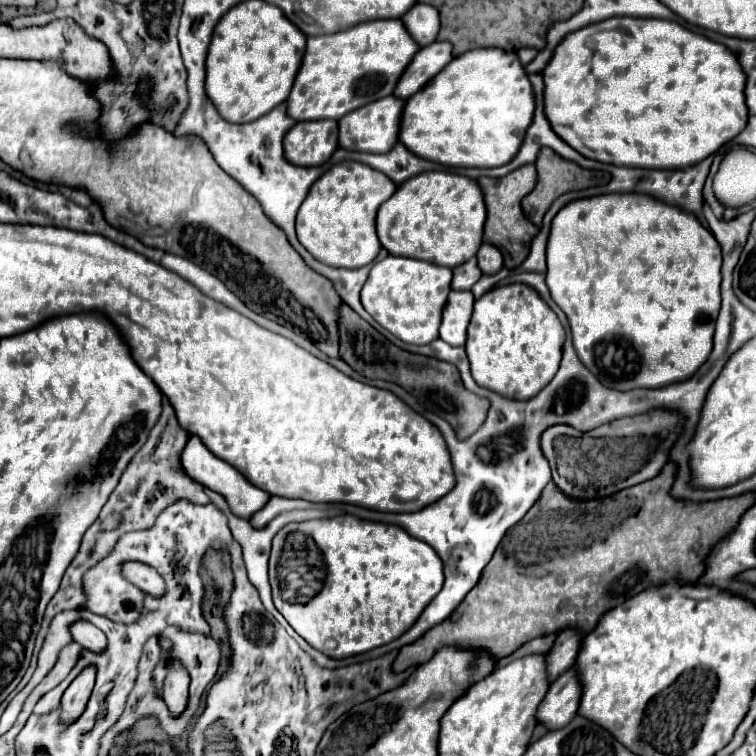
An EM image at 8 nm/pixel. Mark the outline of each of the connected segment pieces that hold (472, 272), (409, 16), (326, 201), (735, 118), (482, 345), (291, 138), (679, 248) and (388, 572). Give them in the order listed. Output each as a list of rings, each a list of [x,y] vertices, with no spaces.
[[[474,259],[454,267],[452,271],[454,271],[452,289],[470,289],[482,277],[482,271],[478,271],[478,265],[474,263]]]
[[[416,3],[404,17],[402,17],[406,29],[410,23],[410,35],[422,45],[430,45],[436,41],[440,33],[440,13],[436,7],[426,5],[426,3]]]
[[[336,163],[310,187],[300,205],[296,217],[300,243],[314,255],[314,259],[330,267],[358,269],[372,263],[382,247],[376,235],[376,211],[394,191],[396,185],[386,175],[364,163]]]
[[[612,17],[602,23],[592,23],[590,27],[584,27],[582,31],[576,31],[574,35],[566,35],[566,39],[558,45],[554,51],[554,57],[546,65],[544,75],[544,103],[546,103],[546,117],[552,125],[552,129],[578,153],[584,157],[596,159],[600,163],[612,163],[612,165],[624,165],[624,167],[642,167],[642,169],[684,169],[694,163],[700,163],[702,159],[710,157],[714,151],[718,151],[724,143],[734,139],[748,123],[748,107],[744,101],[744,87],[746,87],[746,75],[742,75],[742,67],[736,59],[736,55],[686,27],[682,27],[676,21],[666,19],[636,19],[636,17]]]
[[[522,283],[494,287],[474,303],[474,315],[468,325],[466,353],[472,377],[480,387],[502,397],[526,401],[538,395],[556,375],[562,339],[564,329],[556,313],[532,287]]]
[[[300,121],[284,137],[286,159],[294,165],[322,165],[338,149],[338,121]]]
[[[612,193],[568,203],[552,221],[546,285],[566,313],[580,361],[604,387],[656,389],[686,381],[712,351],[720,311],[720,247],[698,219],[640,193]]]
[[[354,515],[284,525],[270,555],[270,585],[276,609],[314,649],[332,659],[346,659],[398,639],[442,589],[442,561],[436,551],[398,525],[364,521]]]

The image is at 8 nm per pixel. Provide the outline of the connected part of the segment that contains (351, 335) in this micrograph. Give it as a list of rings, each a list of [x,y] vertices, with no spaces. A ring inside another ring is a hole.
[[[340,303],[340,317],[338,317],[338,335],[340,335],[340,359],[346,361],[354,371],[368,379],[384,379],[404,387],[410,395],[414,395],[422,405],[446,419],[460,439],[468,439],[486,419],[486,411],[490,407],[488,399],[482,399],[468,391],[458,375],[458,369],[446,361],[412,355],[400,351],[392,345],[382,333],[378,333],[370,323],[366,323],[358,313],[350,311],[346,303]]]

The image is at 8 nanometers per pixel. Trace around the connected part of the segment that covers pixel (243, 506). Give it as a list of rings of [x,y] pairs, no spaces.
[[[190,437],[184,453],[182,453],[182,467],[184,471],[198,483],[202,483],[204,487],[210,487],[214,491],[218,491],[220,495],[226,495],[226,501],[230,503],[230,509],[236,515],[242,515],[244,519],[248,519],[254,511],[258,511],[258,507],[266,505],[266,499],[270,499],[270,495],[258,487],[254,487],[240,471],[236,471],[232,465],[228,465],[226,461],[218,459],[212,451],[208,451],[208,447],[202,443],[200,437]]]

